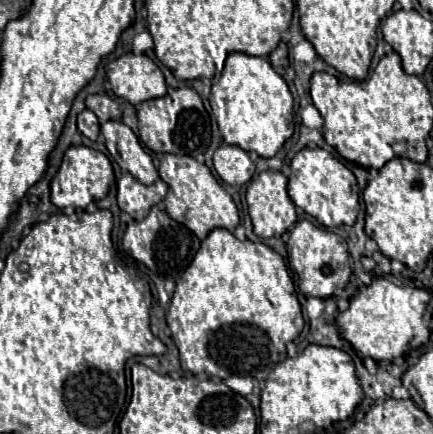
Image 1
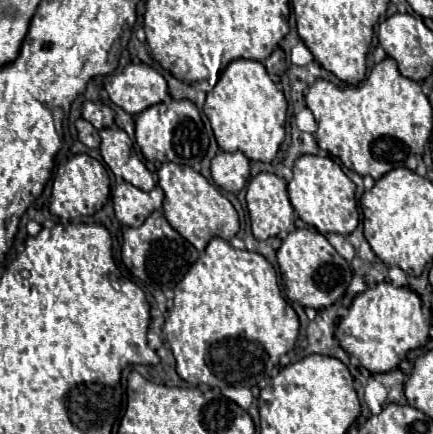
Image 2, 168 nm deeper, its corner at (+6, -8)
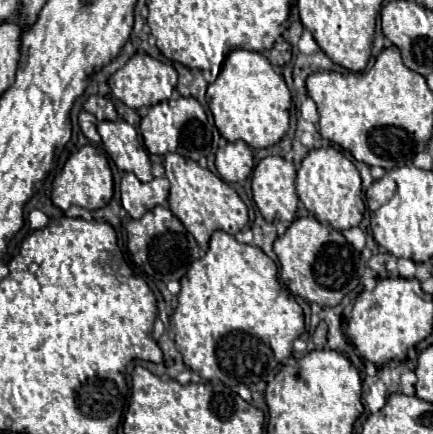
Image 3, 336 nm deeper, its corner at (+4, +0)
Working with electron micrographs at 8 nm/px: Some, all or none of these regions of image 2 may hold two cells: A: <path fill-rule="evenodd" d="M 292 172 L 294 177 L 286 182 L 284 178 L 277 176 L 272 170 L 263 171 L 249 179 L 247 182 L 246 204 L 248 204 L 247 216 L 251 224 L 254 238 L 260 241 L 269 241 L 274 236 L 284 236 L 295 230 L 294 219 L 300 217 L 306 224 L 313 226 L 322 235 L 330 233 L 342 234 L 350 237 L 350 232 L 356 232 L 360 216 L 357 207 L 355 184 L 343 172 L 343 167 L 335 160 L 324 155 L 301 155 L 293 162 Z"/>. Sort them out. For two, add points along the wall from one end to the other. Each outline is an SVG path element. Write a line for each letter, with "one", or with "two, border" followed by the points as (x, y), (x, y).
A: two, border (287, 182), (286, 191), (288, 199), (296, 215)

